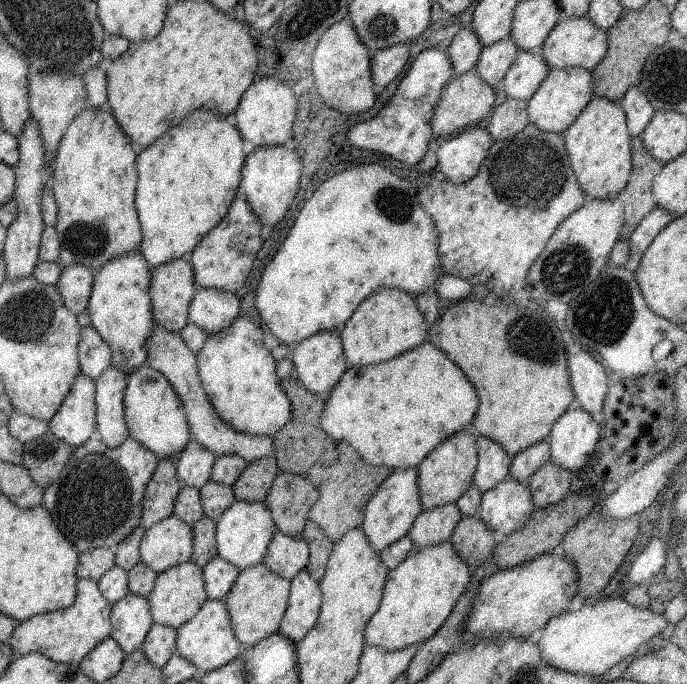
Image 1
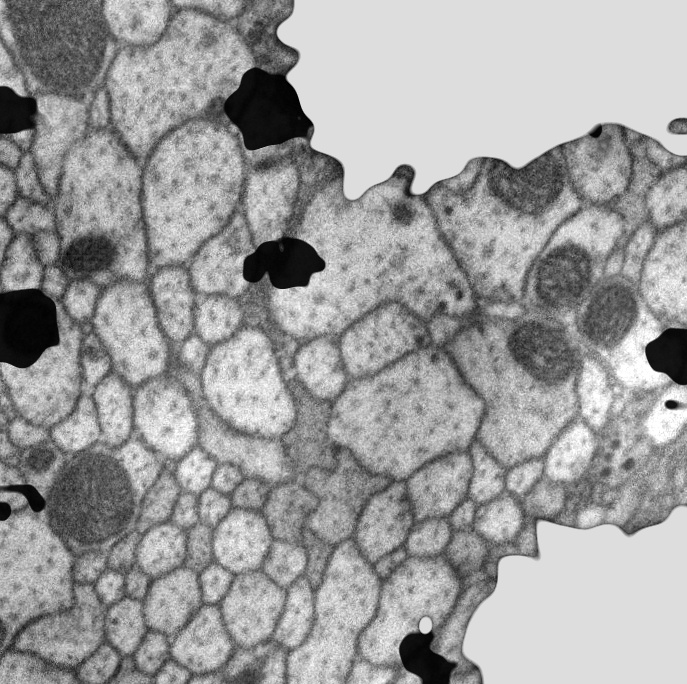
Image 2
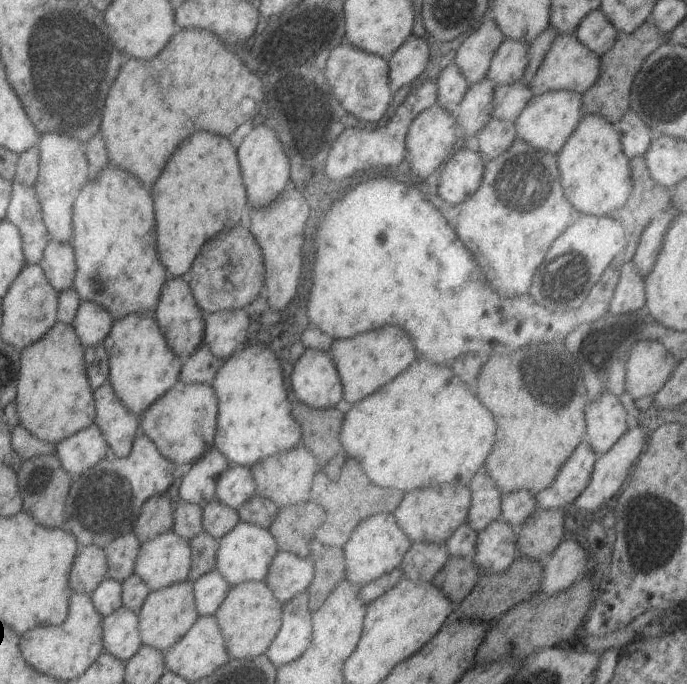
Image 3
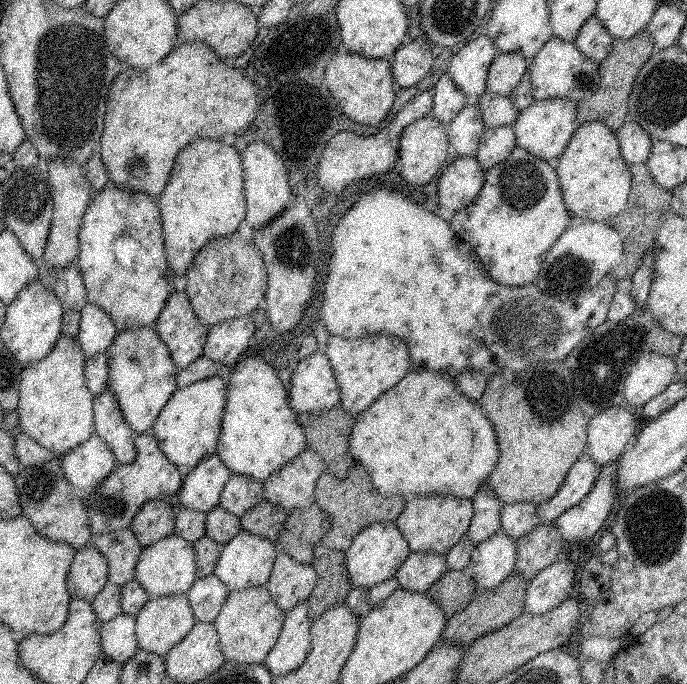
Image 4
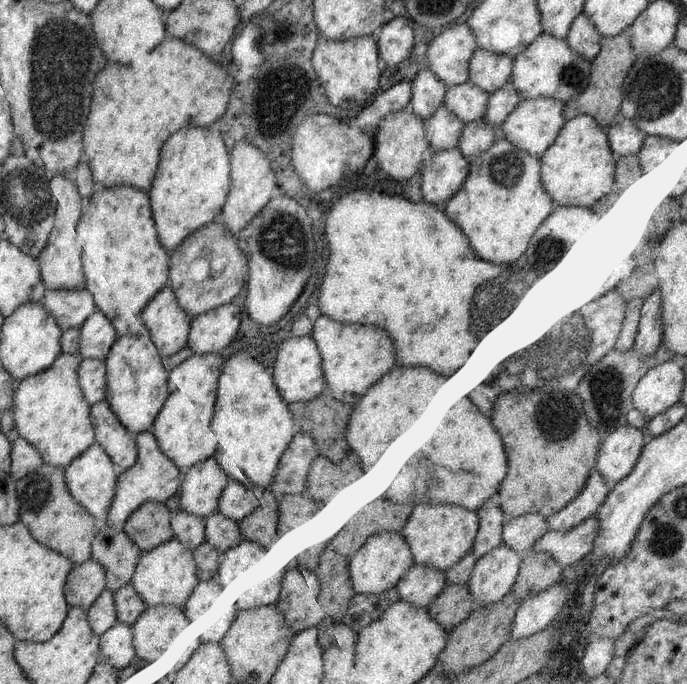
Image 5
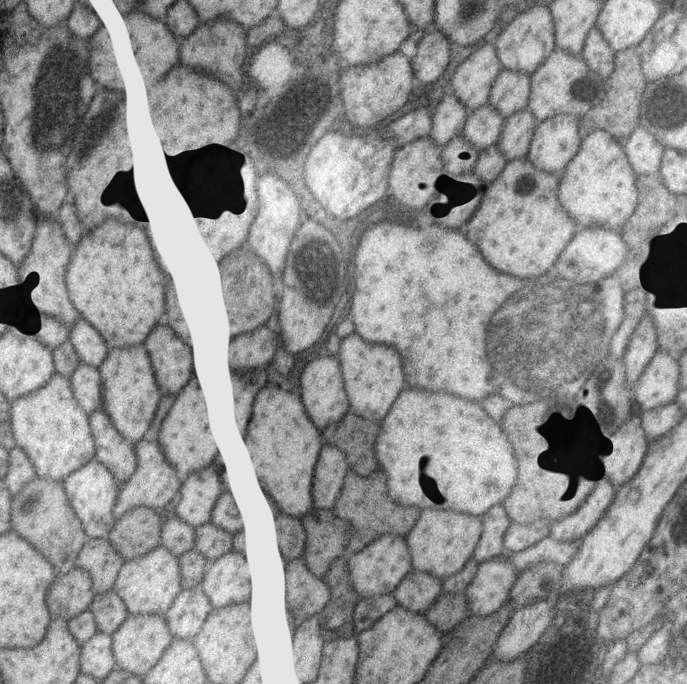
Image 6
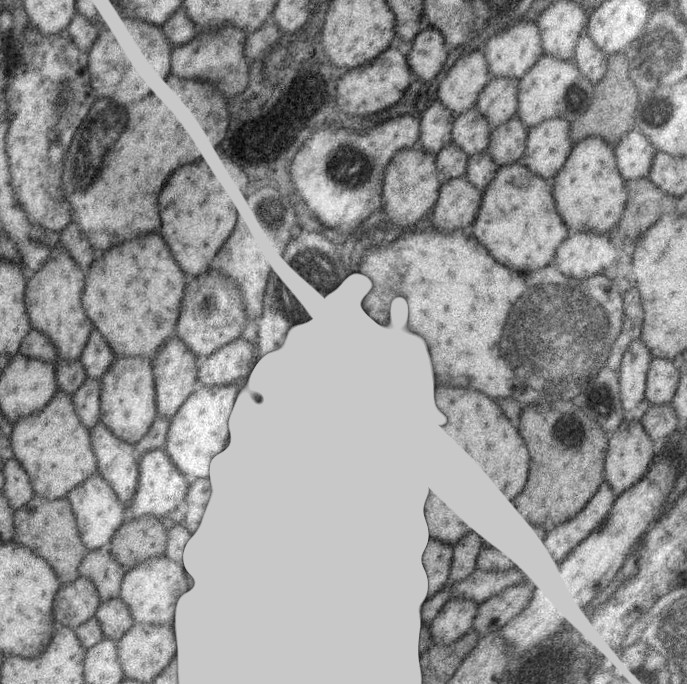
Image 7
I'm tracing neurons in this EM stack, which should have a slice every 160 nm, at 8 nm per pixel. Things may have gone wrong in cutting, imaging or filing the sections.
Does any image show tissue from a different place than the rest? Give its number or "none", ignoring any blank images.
none

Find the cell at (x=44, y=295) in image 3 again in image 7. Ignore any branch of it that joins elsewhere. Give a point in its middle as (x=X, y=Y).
(x=25, y=385)

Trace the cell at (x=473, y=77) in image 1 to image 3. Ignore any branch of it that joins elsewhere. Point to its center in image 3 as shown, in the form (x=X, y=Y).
(x=429, y=141)

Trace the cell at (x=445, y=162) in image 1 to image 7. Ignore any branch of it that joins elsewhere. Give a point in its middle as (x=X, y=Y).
(x=458, y=202)

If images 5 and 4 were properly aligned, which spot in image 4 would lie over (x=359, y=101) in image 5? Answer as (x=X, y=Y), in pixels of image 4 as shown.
(x=375, y=121)

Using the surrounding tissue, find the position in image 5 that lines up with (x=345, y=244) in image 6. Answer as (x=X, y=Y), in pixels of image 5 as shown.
(x=322, y=227)

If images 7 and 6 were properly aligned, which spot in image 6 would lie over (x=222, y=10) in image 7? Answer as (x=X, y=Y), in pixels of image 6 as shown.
(x=220, y=13)

